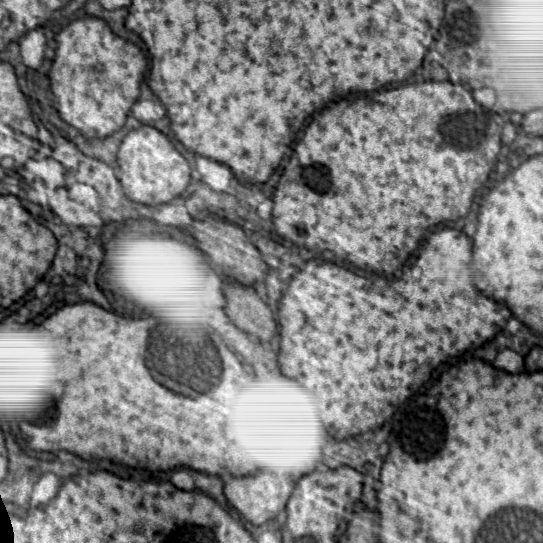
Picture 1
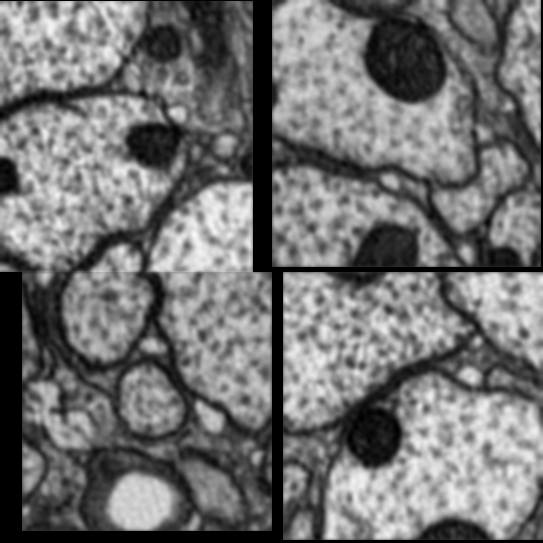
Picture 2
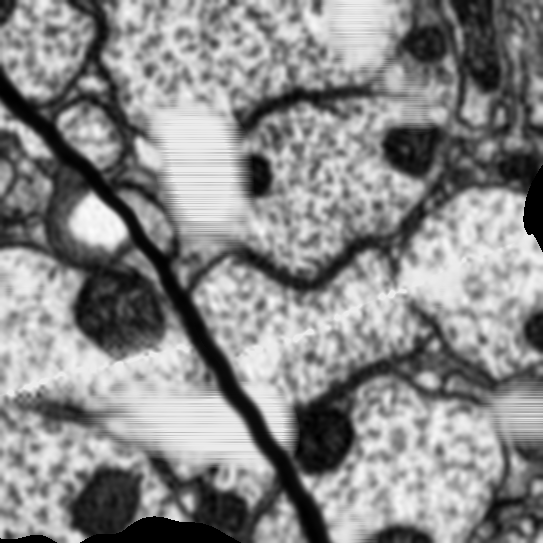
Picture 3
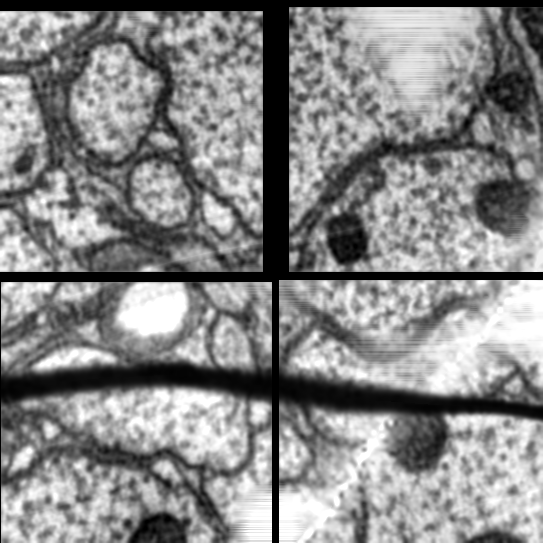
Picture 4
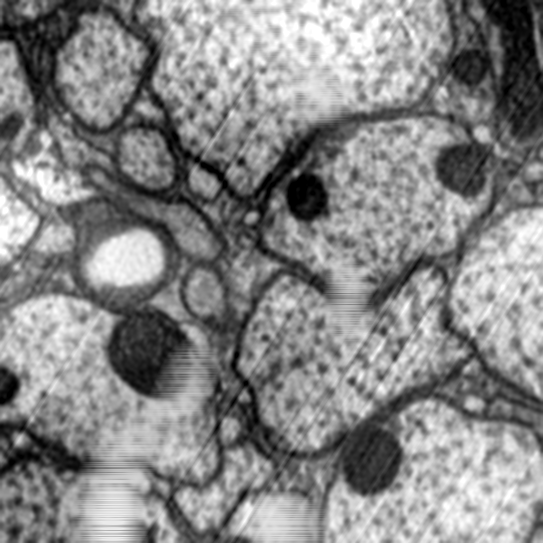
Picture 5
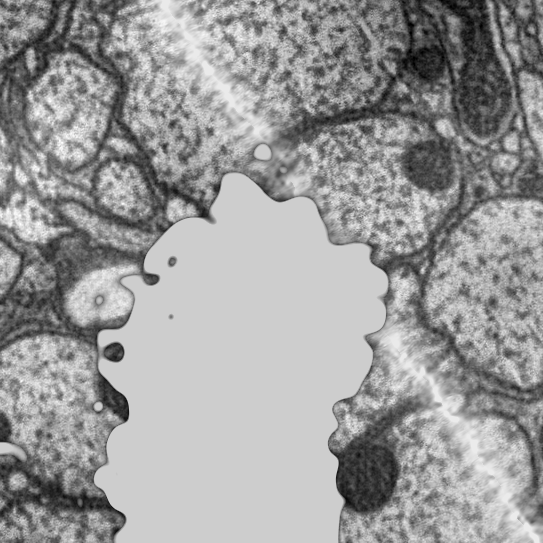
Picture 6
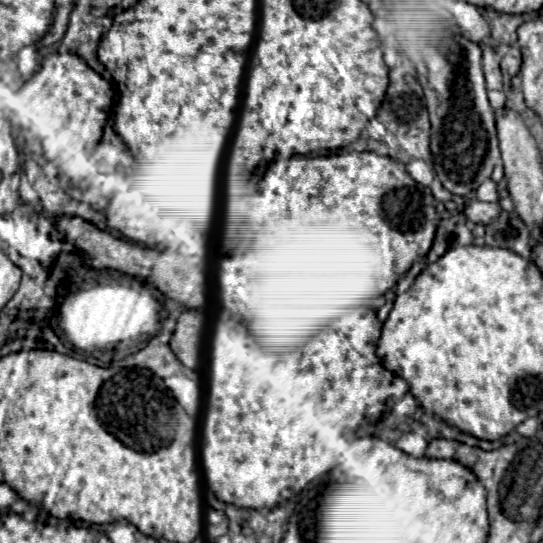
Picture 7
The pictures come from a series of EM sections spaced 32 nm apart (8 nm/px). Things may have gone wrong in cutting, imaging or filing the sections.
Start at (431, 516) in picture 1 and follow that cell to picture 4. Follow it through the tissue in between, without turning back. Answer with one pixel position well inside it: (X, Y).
(467, 501)

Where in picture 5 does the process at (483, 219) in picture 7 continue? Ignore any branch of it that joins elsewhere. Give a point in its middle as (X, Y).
(536, 172)

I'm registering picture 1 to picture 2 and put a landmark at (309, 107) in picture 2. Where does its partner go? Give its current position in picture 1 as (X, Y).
(94, 417)

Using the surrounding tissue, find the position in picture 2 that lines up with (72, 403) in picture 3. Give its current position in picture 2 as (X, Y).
(349, 160)

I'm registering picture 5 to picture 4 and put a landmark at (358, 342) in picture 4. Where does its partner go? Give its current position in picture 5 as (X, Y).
(328, 286)

